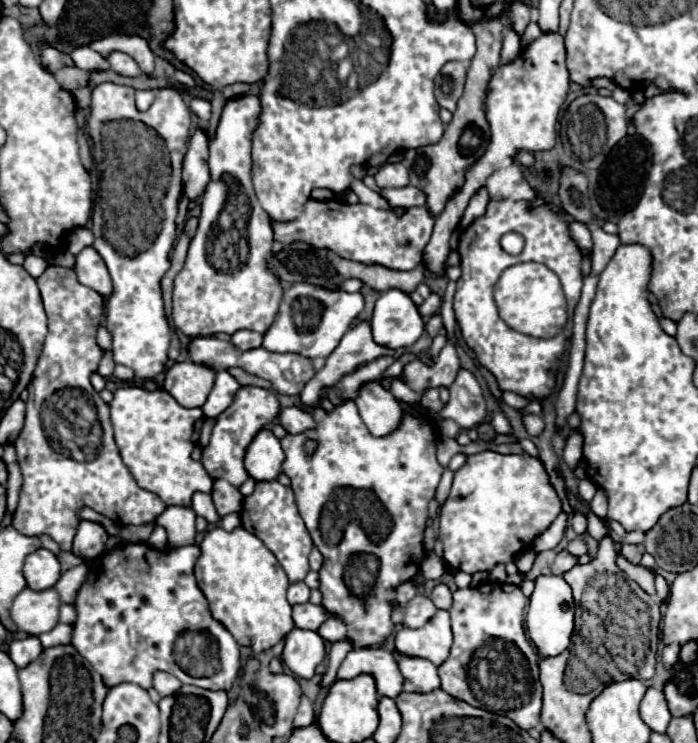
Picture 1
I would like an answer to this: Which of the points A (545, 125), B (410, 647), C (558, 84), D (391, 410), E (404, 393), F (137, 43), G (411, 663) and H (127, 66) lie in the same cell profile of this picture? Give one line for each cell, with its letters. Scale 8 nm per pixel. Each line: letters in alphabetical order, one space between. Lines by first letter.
A C
B
D
E
F
G
H

